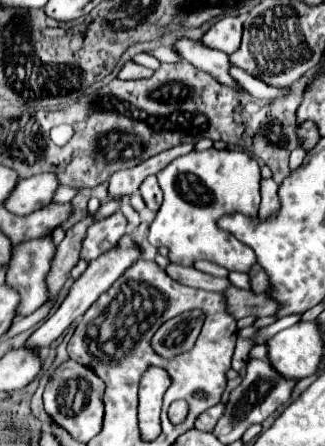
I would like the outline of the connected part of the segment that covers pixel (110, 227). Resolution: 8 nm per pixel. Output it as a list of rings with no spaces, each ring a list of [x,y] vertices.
[[[115,211],[107,219],[95,221],[85,233],[83,247],[81,247],[81,259],[89,263],[97,259],[101,253],[109,251],[113,243],[119,243],[119,239],[125,235],[125,229],[127,229],[127,219],[121,211]]]

